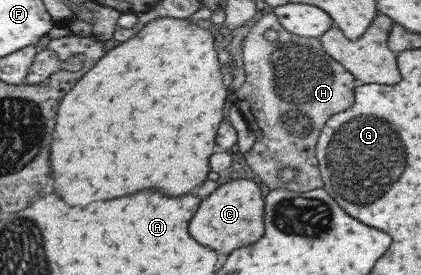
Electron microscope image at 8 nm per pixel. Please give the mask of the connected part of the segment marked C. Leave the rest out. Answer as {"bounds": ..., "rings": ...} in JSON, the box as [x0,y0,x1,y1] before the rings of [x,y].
{"bounds":[191,179,266,255],"rings":[[[231,179],[217,189],[211,199],[205,199],[195,221],[191,221],[191,235],[201,243],[225,255],[235,249],[257,243],[266,233],[265,201],[261,195],[261,187],[253,179]]]}

